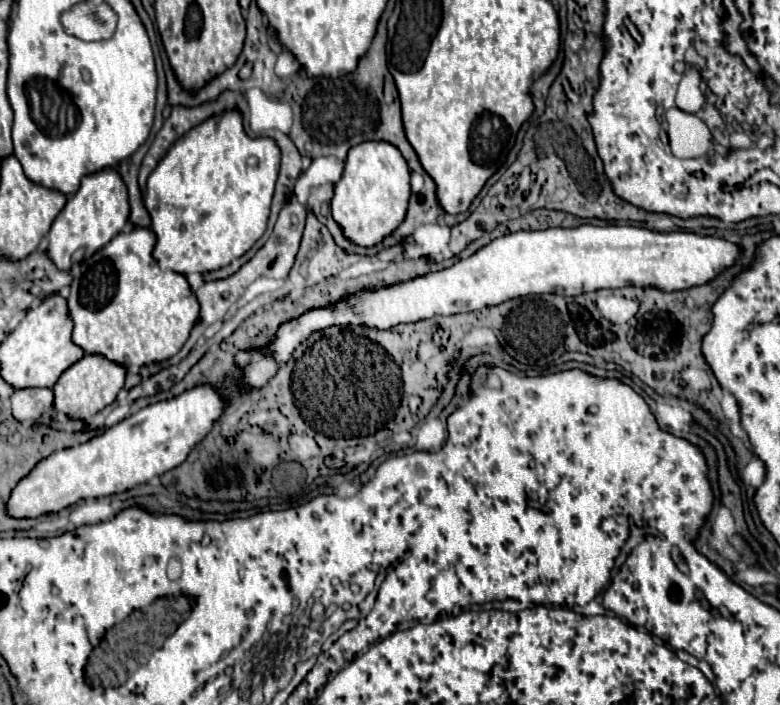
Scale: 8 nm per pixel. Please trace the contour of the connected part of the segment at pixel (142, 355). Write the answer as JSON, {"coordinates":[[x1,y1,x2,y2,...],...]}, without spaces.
{"coordinates":[[134,226,130,232,120,232,110,244,100,248,88,260,82,260,70,268,72,272,72,290,68,296,68,308,74,322,72,342,78,344,88,354,104,354,118,364,150,364,162,362,174,356,184,342,192,326,198,320,200,304,194,296,184,274,164,270,152,256,156,246,156,234,150,228]]}

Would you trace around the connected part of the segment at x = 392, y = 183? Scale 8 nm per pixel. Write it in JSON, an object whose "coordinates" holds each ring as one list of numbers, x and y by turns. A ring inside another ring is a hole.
{"coordinates":[[366,140,362,144,356,144,350,148,344,164,342,178,334,186,334,198,332,198,332,216,342,226,344,236,354,240,360,246,374,246,378,244,386,234,394,232,396,226,404,220,408,198,410,198,410,168,404,160,404,156,394,148,394,144,386,140]]}

